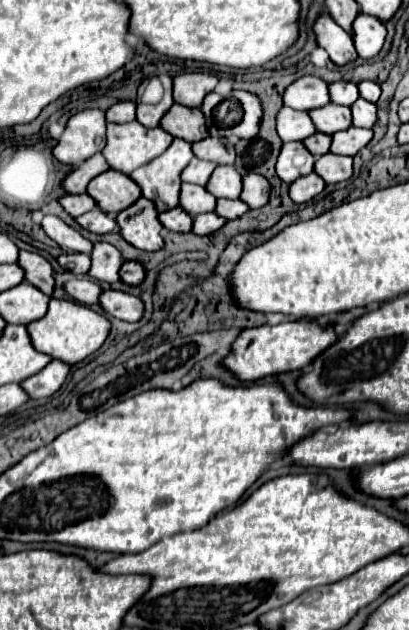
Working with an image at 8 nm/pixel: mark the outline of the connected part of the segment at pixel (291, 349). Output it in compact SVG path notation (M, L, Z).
M314 319L306 321L286 321L278 325L260 325L252 329L244 329L240 337L234 341L230 355L224 359L224 365L242 381L256 381L266 375L296 371L310 365L320 353L324 353L330 345L338 341L332 323L320 325Z

